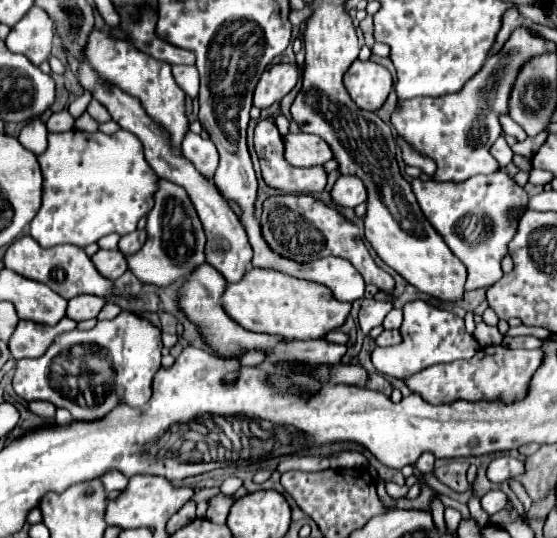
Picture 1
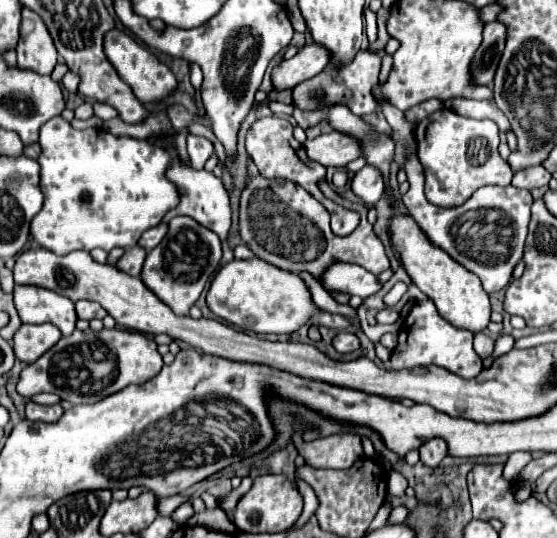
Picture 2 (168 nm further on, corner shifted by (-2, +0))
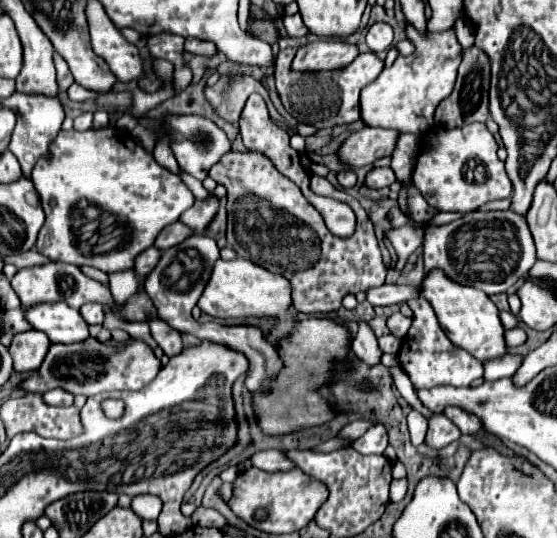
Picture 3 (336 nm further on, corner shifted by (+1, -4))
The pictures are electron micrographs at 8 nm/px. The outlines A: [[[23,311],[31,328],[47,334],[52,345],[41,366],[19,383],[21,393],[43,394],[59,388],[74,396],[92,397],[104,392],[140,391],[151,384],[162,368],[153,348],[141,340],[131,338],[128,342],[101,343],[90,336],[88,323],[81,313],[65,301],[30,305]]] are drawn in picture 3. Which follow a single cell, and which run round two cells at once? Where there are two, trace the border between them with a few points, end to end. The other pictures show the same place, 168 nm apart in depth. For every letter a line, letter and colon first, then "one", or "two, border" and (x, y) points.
A: two, border (89, 336), (76, 342), (52, 344)

